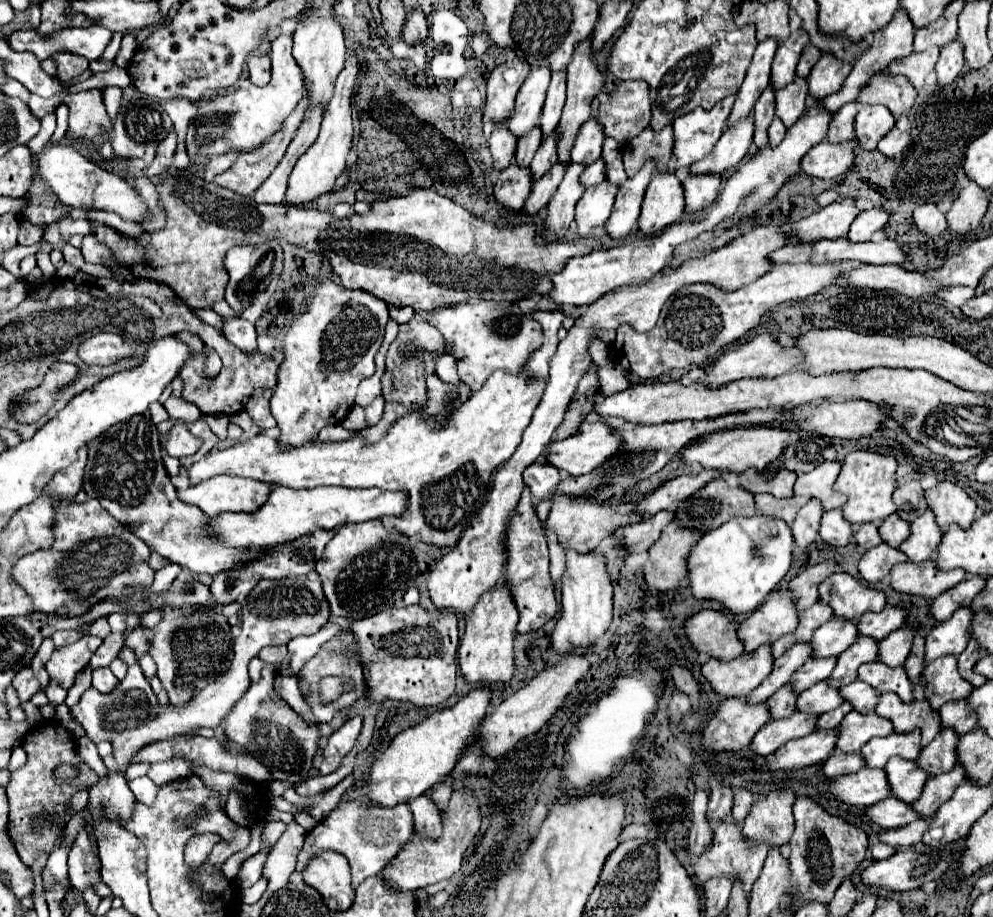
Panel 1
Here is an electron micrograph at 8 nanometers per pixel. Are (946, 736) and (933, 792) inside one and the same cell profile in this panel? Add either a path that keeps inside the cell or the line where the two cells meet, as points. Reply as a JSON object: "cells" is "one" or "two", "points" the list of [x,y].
{"cells":"two","points":[[931,777],[949,772],[950,770],[952,770],[952,768],[954,768],[954,766],[956,766],[957,763]]}

